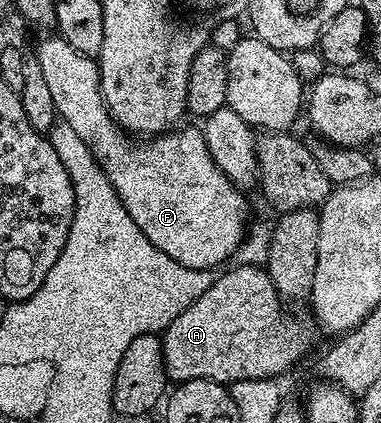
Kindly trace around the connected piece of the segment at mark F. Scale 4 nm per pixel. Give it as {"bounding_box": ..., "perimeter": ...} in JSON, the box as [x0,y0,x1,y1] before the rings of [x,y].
{"bounding_box":[36,37,251,271],"perimeter":[[[60,37],[39,39],[42,40],[38,43],[36,58],[40,61],[40,70],[52,92],[55,112],[61,122],[72,125],[72,129],[80,133],[80,141],[92,149],[96,161],[104,169],[108,181],[112,181],[132,221],[140,225],[144,237],[148,237],[152,245],[188,269],[214,271],[223,266],[221,263],[225,259],[233,260],[242,240],[246,238],[248,220],[251,218],[250,207],[242,196],[245,195],[243,188],[233,183],[213,160],[212,153],[206,147],[203,128],[182,125],[161,135],[135,137],[110,116],[110,109],[102,96],[102,75],[97,62],[91,56],[72,49],[72,45]]]}

